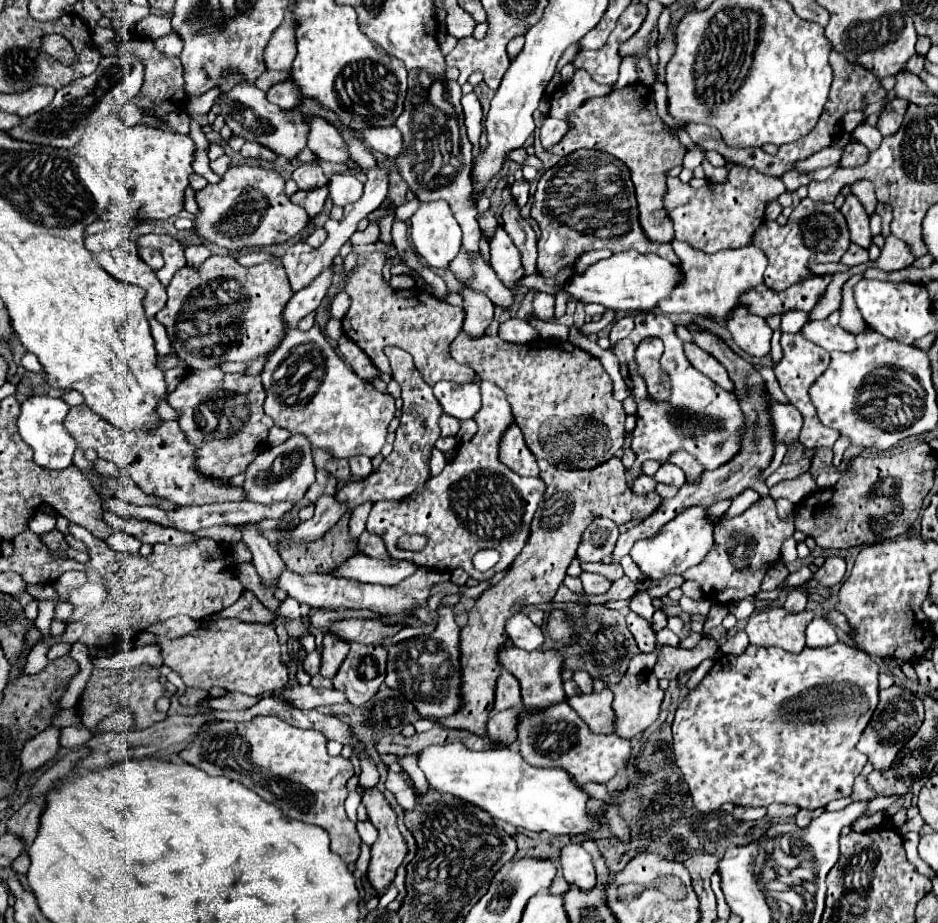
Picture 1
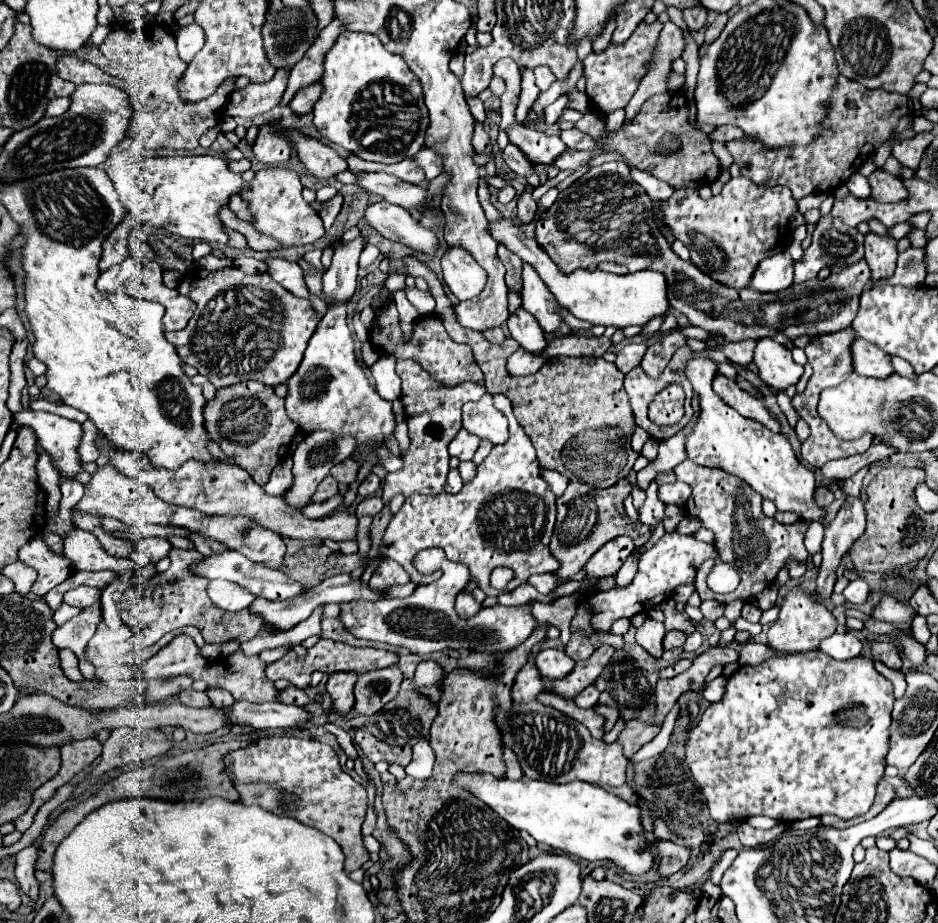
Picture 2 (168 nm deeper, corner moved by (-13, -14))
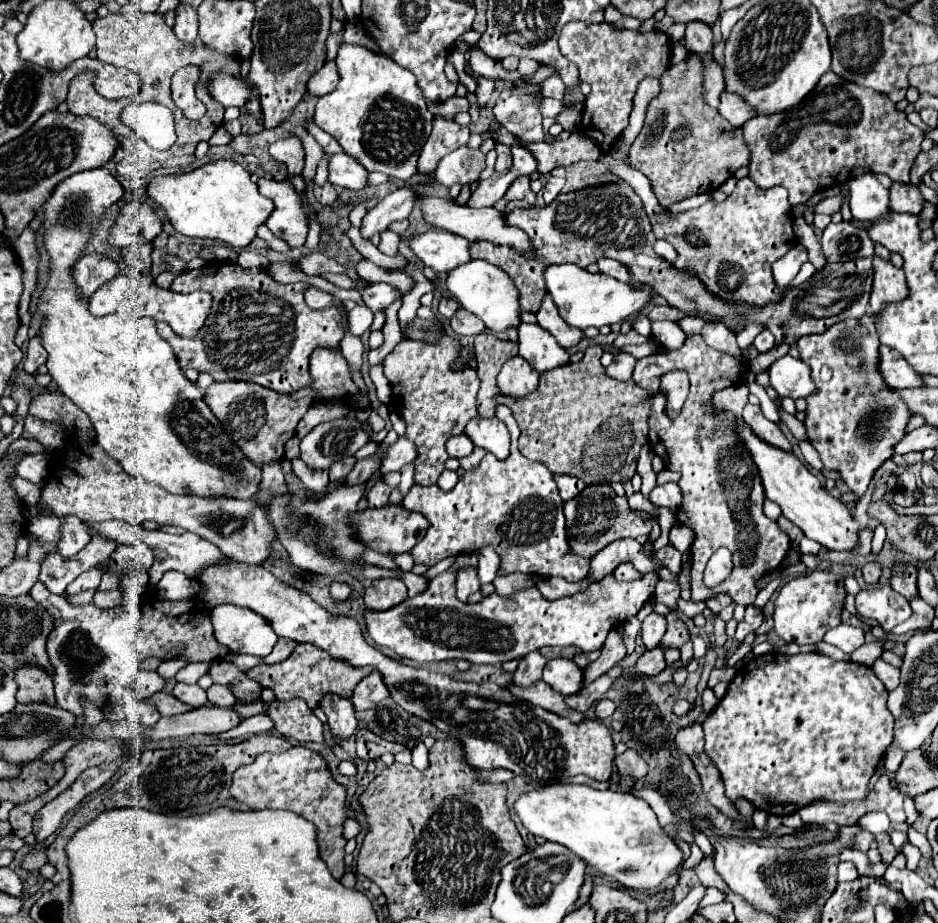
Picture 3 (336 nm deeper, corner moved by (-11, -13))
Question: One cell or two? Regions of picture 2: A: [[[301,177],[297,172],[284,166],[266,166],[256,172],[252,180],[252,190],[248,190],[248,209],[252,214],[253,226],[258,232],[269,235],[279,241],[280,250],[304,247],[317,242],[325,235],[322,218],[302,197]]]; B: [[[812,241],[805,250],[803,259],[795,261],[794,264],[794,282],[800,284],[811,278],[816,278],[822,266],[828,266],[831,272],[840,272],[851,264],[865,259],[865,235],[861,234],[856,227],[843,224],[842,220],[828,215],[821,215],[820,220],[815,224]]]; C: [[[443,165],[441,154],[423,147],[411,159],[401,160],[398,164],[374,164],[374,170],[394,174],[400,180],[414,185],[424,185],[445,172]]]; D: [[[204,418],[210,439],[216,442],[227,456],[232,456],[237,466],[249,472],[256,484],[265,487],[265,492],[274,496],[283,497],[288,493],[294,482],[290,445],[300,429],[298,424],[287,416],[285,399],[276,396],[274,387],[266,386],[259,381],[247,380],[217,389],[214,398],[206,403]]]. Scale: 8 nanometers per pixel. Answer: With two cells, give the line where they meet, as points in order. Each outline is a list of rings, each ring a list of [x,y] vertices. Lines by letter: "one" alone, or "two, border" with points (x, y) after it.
A: one
B: one
C: two, border (411, 158), (423, 170), (426, 182)
D: two, border (289, 454), (273, 468), (265, 486)

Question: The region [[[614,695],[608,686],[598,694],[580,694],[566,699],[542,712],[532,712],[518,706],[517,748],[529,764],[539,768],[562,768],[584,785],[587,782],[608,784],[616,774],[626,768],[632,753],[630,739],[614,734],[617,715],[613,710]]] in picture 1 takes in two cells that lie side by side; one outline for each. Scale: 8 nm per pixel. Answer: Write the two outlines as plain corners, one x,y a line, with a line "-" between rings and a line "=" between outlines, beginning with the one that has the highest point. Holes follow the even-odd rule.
608,686
598,694
580,694
566,699
567,704
577,712
581,720
595,734
614,734
617,725
617,715
613,710
614,695
=
567,702
550,706
542,712
532,712
524,705
518,706
518,710
516,746
524,760
532,766
562,768
580,785
587,782
607,785
616,774
626,768
632,753
631,740
621,738
618,734
593,733

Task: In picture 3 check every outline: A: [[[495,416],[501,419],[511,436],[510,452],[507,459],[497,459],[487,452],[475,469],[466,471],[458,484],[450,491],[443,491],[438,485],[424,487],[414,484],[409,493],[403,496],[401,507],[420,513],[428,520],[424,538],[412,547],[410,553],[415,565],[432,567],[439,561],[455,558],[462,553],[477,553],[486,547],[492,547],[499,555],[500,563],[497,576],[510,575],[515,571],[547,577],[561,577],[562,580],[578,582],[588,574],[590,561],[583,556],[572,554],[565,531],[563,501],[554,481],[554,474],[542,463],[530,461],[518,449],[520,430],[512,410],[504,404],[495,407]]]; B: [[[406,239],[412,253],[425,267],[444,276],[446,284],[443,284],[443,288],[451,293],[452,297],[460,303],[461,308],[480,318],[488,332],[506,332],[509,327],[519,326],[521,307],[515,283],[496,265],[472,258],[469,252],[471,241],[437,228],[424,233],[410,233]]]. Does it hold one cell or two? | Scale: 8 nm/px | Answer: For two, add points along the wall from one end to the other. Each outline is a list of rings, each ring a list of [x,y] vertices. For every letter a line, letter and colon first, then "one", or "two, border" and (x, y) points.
A: one
B: two, border (473, 259), (462, 262), (443, 275)

